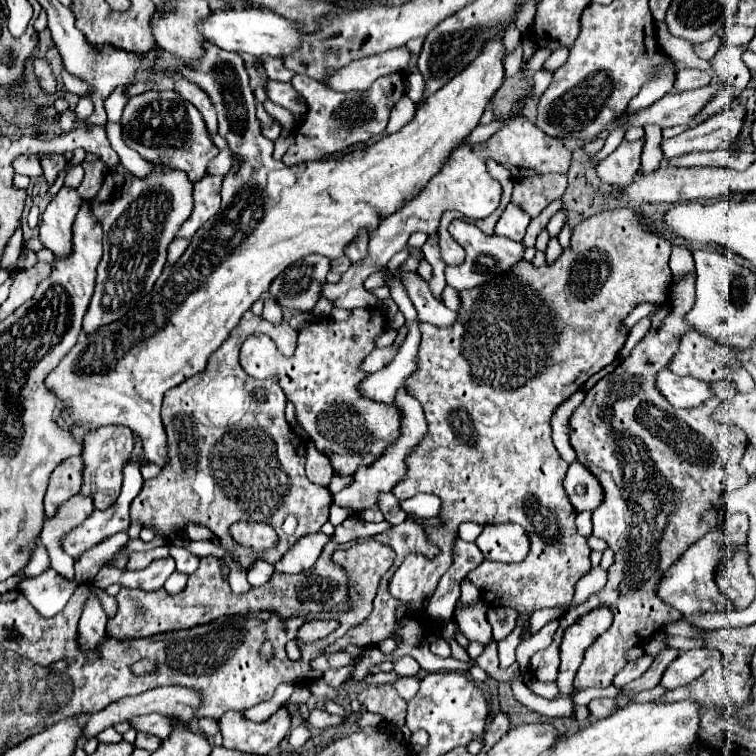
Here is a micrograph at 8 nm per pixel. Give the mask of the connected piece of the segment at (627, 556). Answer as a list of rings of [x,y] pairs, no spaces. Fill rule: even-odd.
[[[694,274],[684,276],[684,280],[672,284],[670,290],[674,296],[672,302],[672,312],[666,316],[662,328],[658,332],[650,332],[642,338],[642,342],[636,346],[630,358],[622,360],[622,364],[604,376],[594,388],[586,392],[586,398],[582,404],[572,412],[570,418],[570,444],[576,452],[578,462],[582,462],[602,484],[604,488],[604,502],[600,508],[594,510],[592,522],[594,522],[594,536],[602,538],[608,542],[608,546],[616,552],[614,566],[608,570],[608,584],[604,590],[592,594],[584,604],[570,608],[564,612],[560,618],[560,626],[554,634],[552,644],[536,652],[530,660],[530,670],[534,672],[540,682],[554,682],[558,676],[558,664],[560,664],[560,642],[562,634],[568,626],[578,622],[584,614],[596,608],[610,608],[612,610],[612,626],[604,634],[600,634],[594,644],[584,652],[584,662],[580,664],[576,678],[574,678],[574,688],[606,688],[612,684],[614,676],[624,668],[626,658],[624,652],[630,650],[632,646],[638,646],[646,642],[658,628],[662,628],[668,622],[674,622],[680,618],[680,614],[672,608],[662,604],[662,600],[654,594],[658,588],[658,578],[684,554],[688,546],[692,546],[704,532],[708,532],[708,526],[702,522],[702,512],[710,508],[712,502],[716,502],[718,496],[722,496],[726,490],[736,490],[738,486],[744,486],[748,482],[746,472],[740,468],[740,458],[744,456],[744,450],[748,446],[746,434],[740,428],[726,426],[714,422],[710,416],[718,408],[722,400],[732,396],[736,388],[732,386],[732,392],[726,392],[725,379],[711,384],[714,396],[704,402],[698,408],[690,410],[676,410],[670,406],[658,390],[654,390],[654,374],[662,368],[666,368],[666,362],[674,356],[674,350],[678,350],[678,342],[686,330],[692,330],[686,326],[684,316],[694,304]]]

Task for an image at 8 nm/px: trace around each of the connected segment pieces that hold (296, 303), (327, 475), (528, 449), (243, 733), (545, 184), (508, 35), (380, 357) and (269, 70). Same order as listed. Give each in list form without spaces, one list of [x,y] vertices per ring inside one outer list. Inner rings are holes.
[[[318,254],[300,258],[288,266],[268,288],[268,294],[288,310],[310,312],[320,300],[320,290],[326,284],[330,260]]]
[[[313,443],[307,444],[306,449],[306,476],[310,482],[320,484],[320,486],[328,486],[334,470],[330,464],[330,458],[322,452],[318,452]]]
[[[618,208],[618,210],[606,210],[602,214],[590,216],[586,220],[582,220],[574,230],[572,230],[572,242],[570,248],[566,248],[562,252],[562,256],[552,264],[552,266],[542,266],[542,268],[534,268],[530,262],[522,260],[518,262],[518,266],[514,266],[514,270],[510,270],[510,274],[506,274],[506,278],[494,278],[494,282],[488,282],[486,286],[476,286],[474,290],[464,290],[460,292],[462,298],[462,308],[458,312],[458,322],[454,322],[452,330],[440,330],[432,324],[420,324],[420,348],[418,348],[418,358],[416,358],[416,372],[406,380],[406,390],[408,394],[412,394],[424,408],[424,416],[428,422],[428,432],[424,434],[424,438],[420,440],[420,444],[406,456],[406,476],[392,488],[392,494],[398,500],[406,500],[412,498],[420,492],[428,492],[428,494],[436,494],[442,500],[442,512],[440,516],[446,520],[446,526],[442,528],[428,528],[426,532],[430,536],[430,540],[440,548],[440,554],[436,558],[422,558],[423,554],[412,553],[400,564],[400,568],[394,572],[388,590],[394,598],[410,602],[412,610],[422,610],[428,600],[432,598],[442,574],[448,570],[450,566],[450,546],[454,544],[454,538],[458,536],[456,528],[462,522],[476,522],[476,524],[506,524],[506,522],[514,522],[520,524],[528,538],[530,538],[530,552],[522,562],[516,564],[508,564],[508,562],[492,562],[492,560],[484,559],[482,563],[468,574],[469,580],[481,591],[481,599],[490,606],[490,608],[514,608],[518,614],[532,614],[534,610],[540,608],[552,608],[552,606],[564,606],[572,600],[574,596],[574,586],[576,582],[590,572],[592,564],[590,564],[590,546],[588,546],[588,538],[580,536],[574,524],[576,518],[576,510],[568,500],[568,494],[562,486],[562,480],[566,476],[568,464],[562,462],[562,458],[558,456],[558,452],[554,450],[552,438],[550,438],[550,414],[554,412],[554,406],[558,406],[558,402],[564,402],[570,394],[574,394],[574,390],[582,390],[586,380],[590,376],[594,376],[596,372],[600,372],[604,366],[612,364],[612,360],[616,360],[616,356],[620,354],[620,350],[624,348],[628,334],[624,332],[624,318],[642,302],[648,300],[666,300],[668,294],[668,284],[670,284],[670,268],[668,268],[668,260],[670,260],[670,242],[658,234],[648,232],[634,210],[628,208]]]
[[[282,706],[270,720],[262,724],[250,722],[238,712],[226,712],[220,718],[220,732],[226,748],[250,754],[268,754],[288,734],[290,722],[292,716],[286,706]]]
[[[564,174],[532,176],[532,178],[518,180],[514,184],[514,192],[512,192],[510,200],[512,200],[512,204],[526,210],[526,214],[536,218],[550,202],[560,200],[564,190],[566,190]]]
[[[511,23],[503,35],[503,42],[506,48],[506,56],[516,47],[522,38],[519,30],[514,28],[516,28],[515,23]]]
[[[386,346],[386,348],[376,348],[370,352],[370,356],[364,358],[364,362],[360,364],[360,370],[364,374],[372,374],[372,372],[378,372],[384,368],[384,364],[390,364],[392,358],[396,356],[396,348],[392,346]]]
[[[271,56],[262,57],[262,63],[269,79],[291,81],[295,73],[284,67],[283,59]]]

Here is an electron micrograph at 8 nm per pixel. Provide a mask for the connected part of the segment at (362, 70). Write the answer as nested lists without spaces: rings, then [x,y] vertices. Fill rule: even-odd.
[[[406,46],[382,54],[374,54],[370,58],[360,58],[350,66],[344,66],[342,70],[334,72],[334,76],[330,76],[326,84],[338,92],[366,90],[380,76],[394,74],[394,72],[406,74],[410,58],[412,54]]]

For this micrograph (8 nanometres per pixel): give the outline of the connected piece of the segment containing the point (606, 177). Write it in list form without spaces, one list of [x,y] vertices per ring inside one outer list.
[[[644,138],[636,142],[620,144],[612,154],[596,164],[596,174],[604,184],[610,186],[628,186],[634,174],[640,170],[640,154],[642,154]]]

